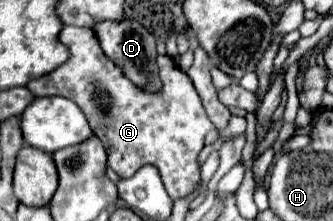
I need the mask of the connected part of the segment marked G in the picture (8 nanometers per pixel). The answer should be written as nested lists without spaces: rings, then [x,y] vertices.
[[[65,26],[59,32],[59,40],[69,48],[69,60],[55,68],[55,72],[31,80],[31,84],[27,84],[31,94],[73,100],[87,116],[91,130],[101,138],[109,156],[107,166],[121,178],[129,178],[141,166],[153,164],[159,168],[165,190],[173,200],[191,194],[199,184],[197,154],[203,148],[205,134],[213,128],[191,78],[181,72],[169,56],[159,56],[163,90],[159,96],[147,94],[135,88],[135,84],[103,54],[93,30]]]

